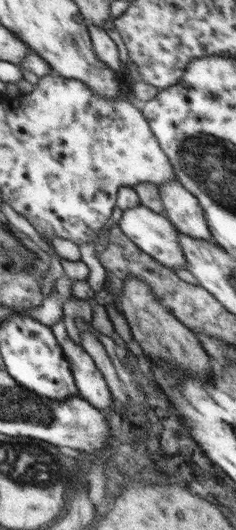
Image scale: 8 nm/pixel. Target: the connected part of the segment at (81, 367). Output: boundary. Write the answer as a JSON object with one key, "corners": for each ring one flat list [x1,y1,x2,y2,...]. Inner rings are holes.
{"corners":[[62,319,50,329,57,337,58,345,63,348,65,358,70,362,70,369,79,391,78,395,99,410,110,407,113,395,94,360,80,345,76,345,70,339]]}

